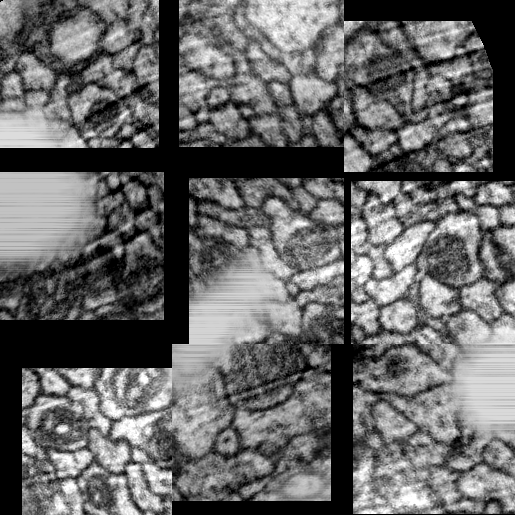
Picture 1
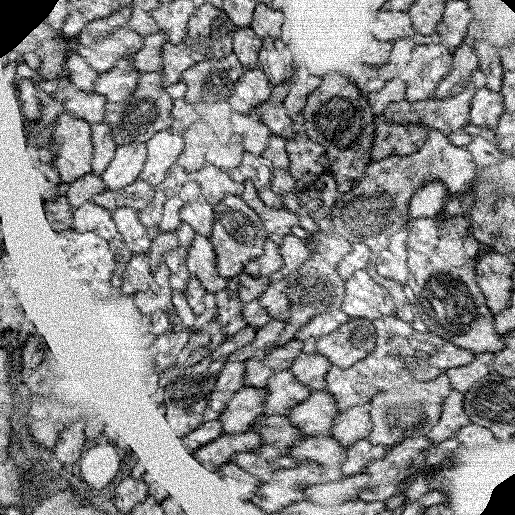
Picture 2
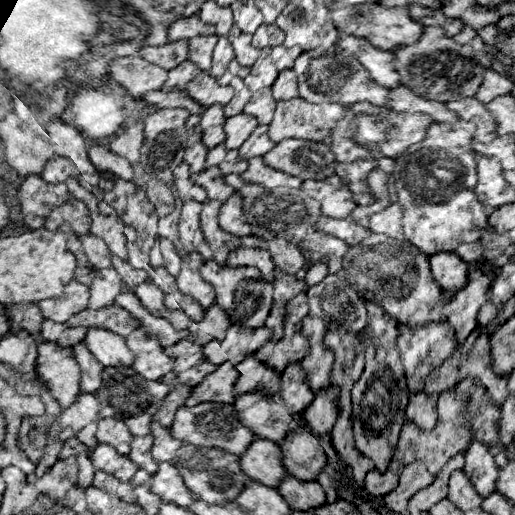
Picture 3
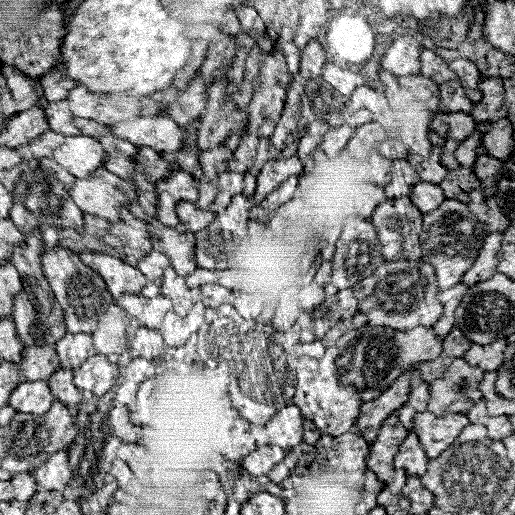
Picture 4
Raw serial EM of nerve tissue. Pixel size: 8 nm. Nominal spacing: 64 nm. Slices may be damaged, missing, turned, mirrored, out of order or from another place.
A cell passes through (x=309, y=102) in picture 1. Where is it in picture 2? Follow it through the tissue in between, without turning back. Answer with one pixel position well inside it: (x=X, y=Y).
(x=135, y=237)

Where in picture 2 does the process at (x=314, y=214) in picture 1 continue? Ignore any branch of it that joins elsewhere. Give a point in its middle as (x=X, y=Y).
(x=199, y=216)

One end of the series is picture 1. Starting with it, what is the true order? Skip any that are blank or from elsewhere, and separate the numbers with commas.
1, 4, 3, 2

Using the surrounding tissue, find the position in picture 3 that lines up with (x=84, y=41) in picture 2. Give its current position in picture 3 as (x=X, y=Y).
(x=98, y=476)

